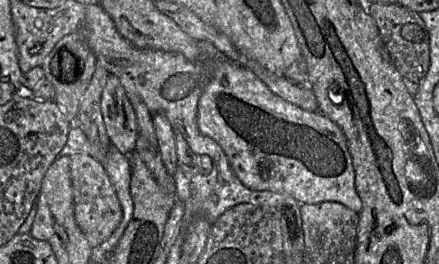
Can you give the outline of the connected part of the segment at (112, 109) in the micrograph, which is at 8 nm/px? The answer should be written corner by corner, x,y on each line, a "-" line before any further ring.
113,74
103,88
100,108
112,147
130,155
136,148
139,127
132,103
119,78

